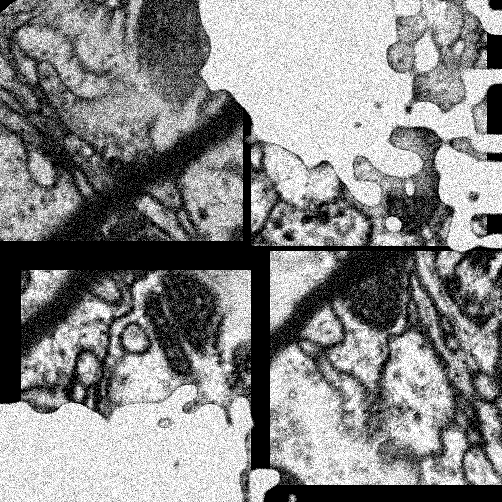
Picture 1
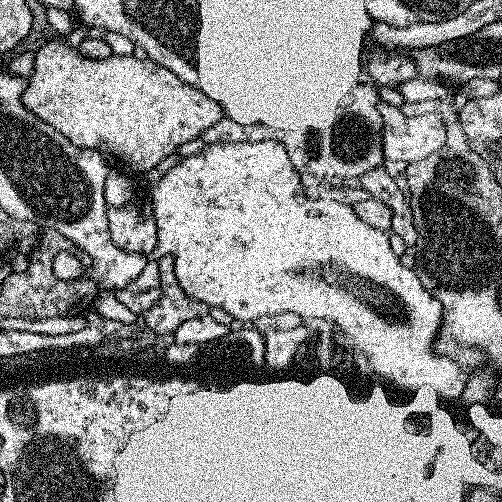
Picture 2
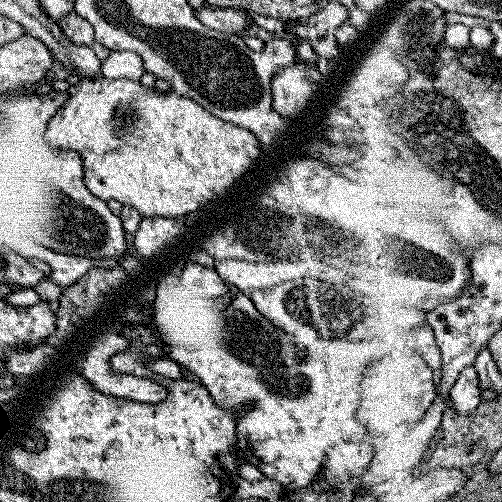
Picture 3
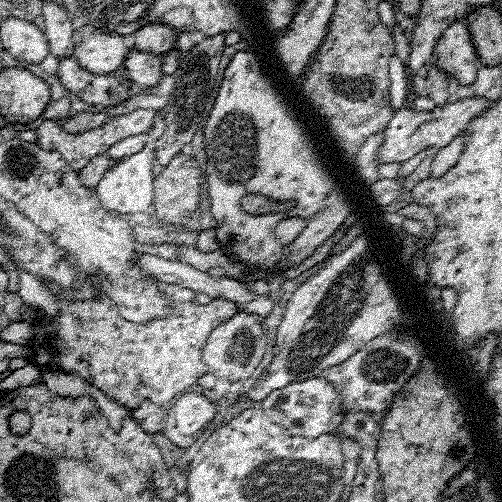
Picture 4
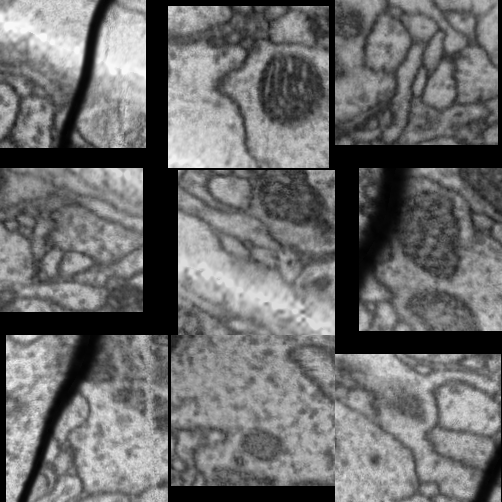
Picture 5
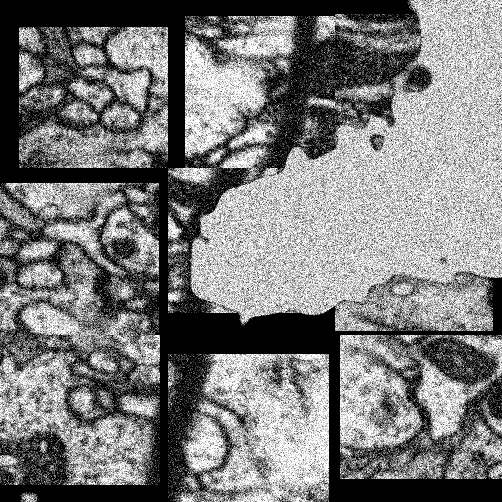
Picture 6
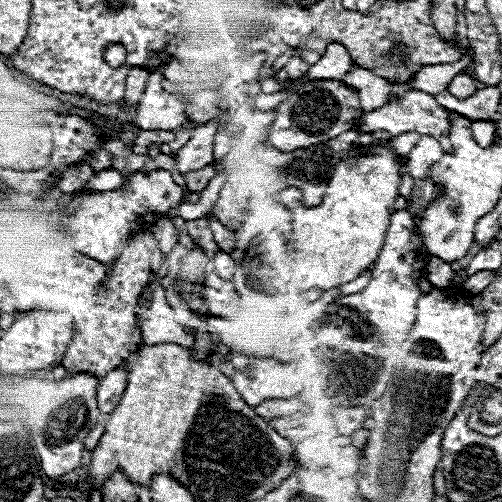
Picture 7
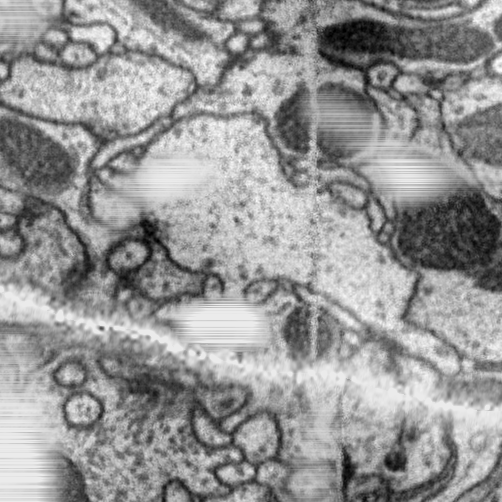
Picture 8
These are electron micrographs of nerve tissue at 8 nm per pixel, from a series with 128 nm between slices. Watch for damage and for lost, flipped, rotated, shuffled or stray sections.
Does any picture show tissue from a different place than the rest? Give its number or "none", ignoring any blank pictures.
4

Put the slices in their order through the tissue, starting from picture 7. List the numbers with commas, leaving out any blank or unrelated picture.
7, 6, 8, 2, 1, 3, 5

